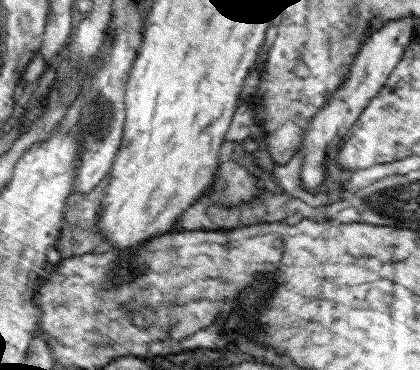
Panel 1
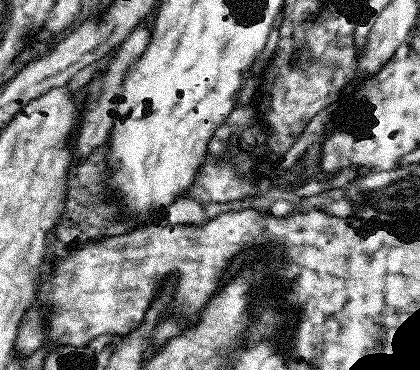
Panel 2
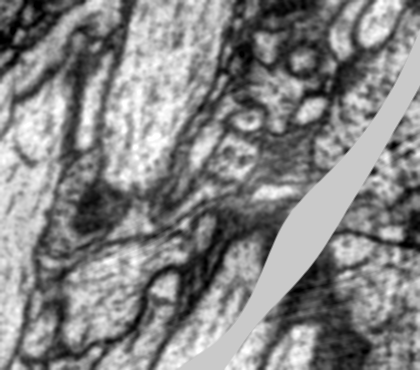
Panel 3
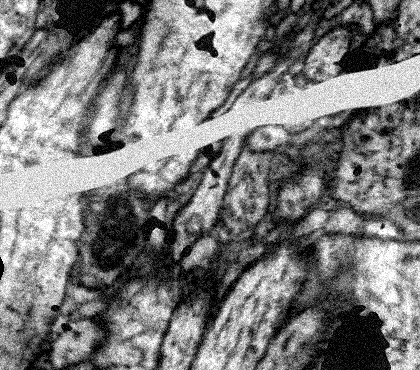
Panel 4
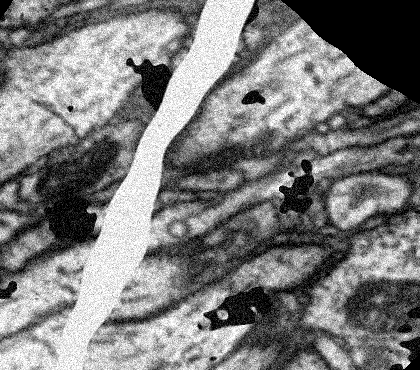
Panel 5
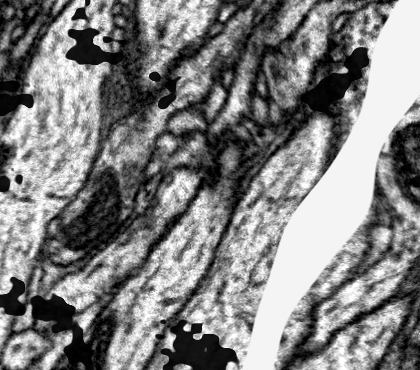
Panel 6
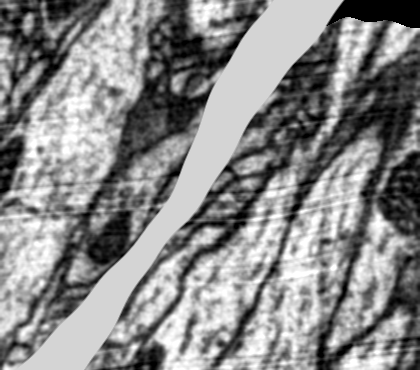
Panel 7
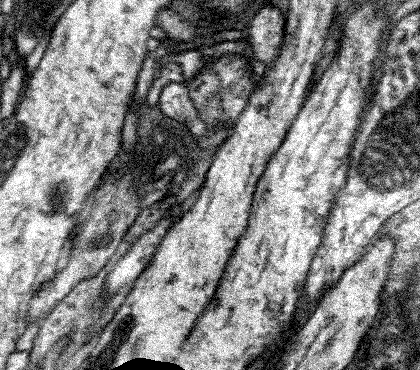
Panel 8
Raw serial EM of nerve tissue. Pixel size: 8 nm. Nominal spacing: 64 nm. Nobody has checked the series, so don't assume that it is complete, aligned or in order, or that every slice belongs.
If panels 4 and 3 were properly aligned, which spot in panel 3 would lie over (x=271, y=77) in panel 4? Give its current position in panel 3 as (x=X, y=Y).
(x=245, y=76)

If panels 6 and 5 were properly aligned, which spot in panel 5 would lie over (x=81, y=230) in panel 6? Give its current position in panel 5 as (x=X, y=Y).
(x=60, y=176)

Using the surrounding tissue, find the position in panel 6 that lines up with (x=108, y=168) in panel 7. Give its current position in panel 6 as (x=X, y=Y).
(x=93, y=154)

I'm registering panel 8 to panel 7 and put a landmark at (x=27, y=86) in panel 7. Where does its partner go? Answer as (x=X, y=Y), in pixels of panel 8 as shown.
(x=18, y=74)

